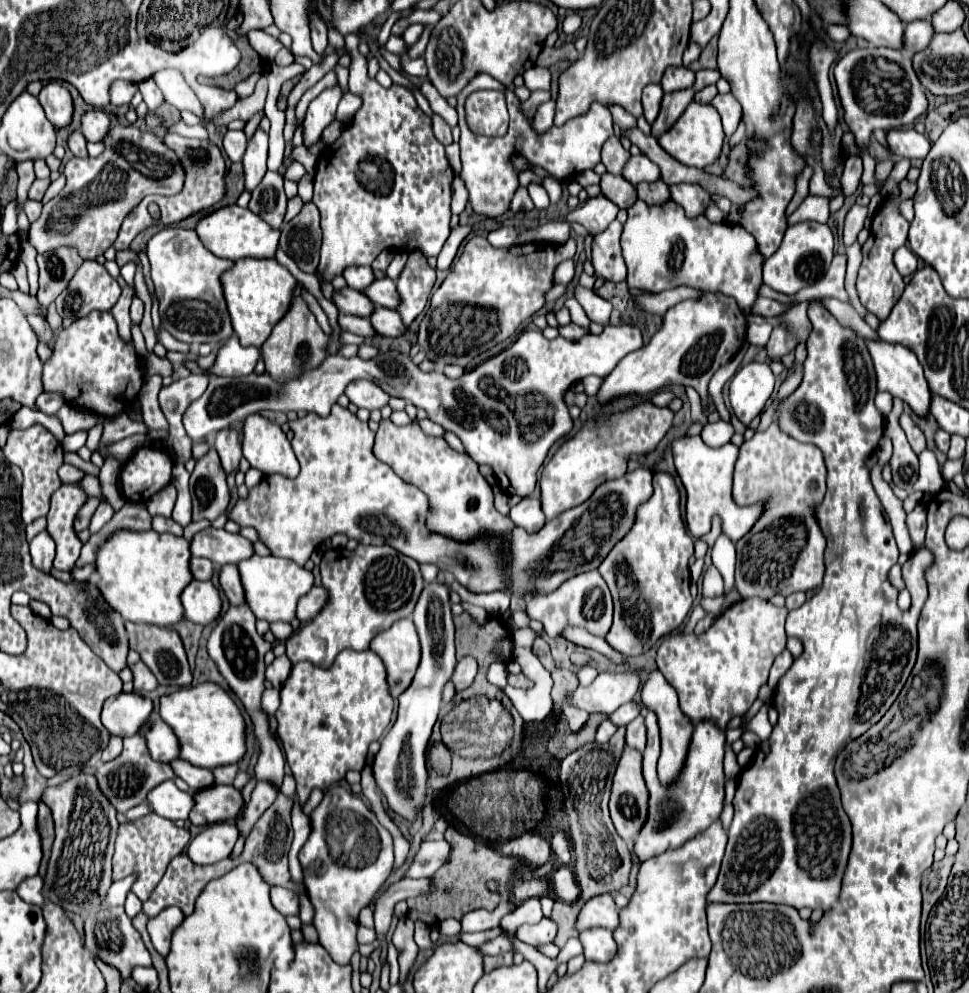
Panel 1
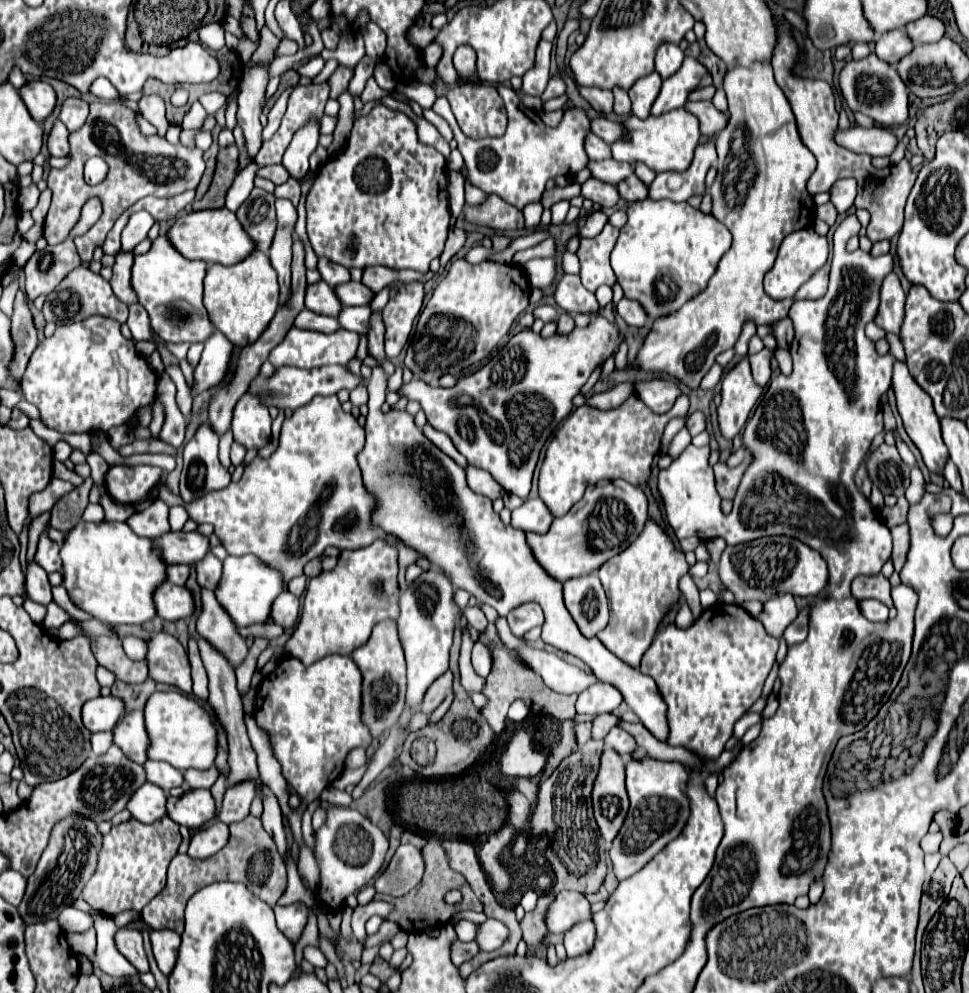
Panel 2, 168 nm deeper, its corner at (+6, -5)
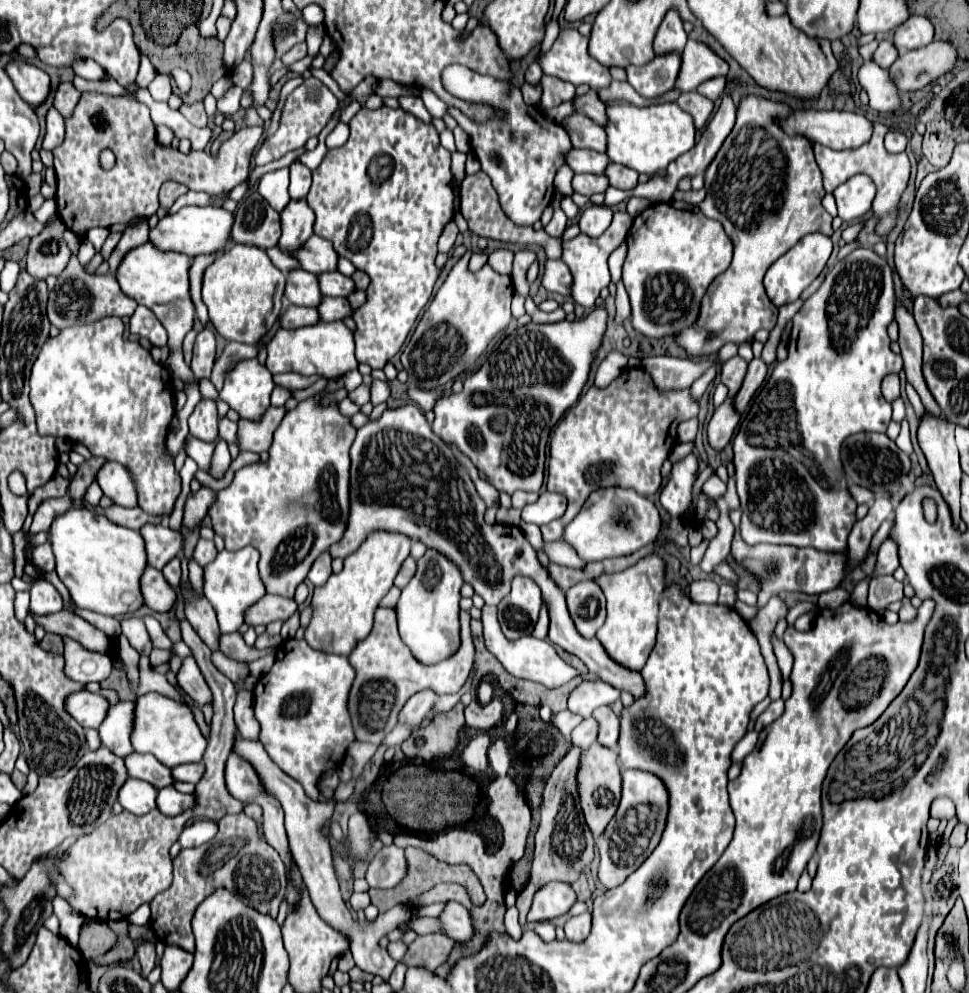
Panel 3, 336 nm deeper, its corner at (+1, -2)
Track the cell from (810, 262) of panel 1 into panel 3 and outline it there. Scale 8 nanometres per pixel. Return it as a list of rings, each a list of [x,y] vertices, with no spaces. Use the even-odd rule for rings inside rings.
[[[810,233],[810,235],[802,237],[790,251],[786,251],[778,261],[774,261],[764,277],[764,287],[766,287],[766,293],[772,299],[772,303],[776,307],[782,307],[786,303],[796,301],[802,295],[802,291],[822,273],[830,253],[832,253],[830,237],[826,237],[822,233]]]

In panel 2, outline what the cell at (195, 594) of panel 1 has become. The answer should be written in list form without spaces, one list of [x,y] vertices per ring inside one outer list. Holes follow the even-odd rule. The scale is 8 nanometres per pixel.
[[[165,582],[155,592],[157,616],[169,622],[179,622],[195,614],[195,600],[187,586]]]

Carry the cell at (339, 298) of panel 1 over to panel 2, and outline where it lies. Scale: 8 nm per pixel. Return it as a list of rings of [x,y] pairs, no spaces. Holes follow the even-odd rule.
[[[317,282],[317,284],[309,284],[307,288],[305,308],[323,316],[337,318],[337,314],[343,310],[343,304],[339,304],[339,298],[335,296],[335,290],[329,284]]]

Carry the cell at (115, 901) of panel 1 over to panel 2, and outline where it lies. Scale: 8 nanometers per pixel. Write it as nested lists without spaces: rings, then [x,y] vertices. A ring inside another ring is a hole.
[[[73,906],[63,908],[63,912],[59,914],[59,924],[65,932],[85,932],[93,928],[93,922],[95,922],[95,916],[91,912],[83,912]]]

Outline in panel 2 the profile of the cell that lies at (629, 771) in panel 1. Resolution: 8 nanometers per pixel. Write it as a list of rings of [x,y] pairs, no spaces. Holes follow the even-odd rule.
[[[605,748],[601,756],[601,768],[591,798],[601,836],[605,842],[613,842],[623,826],[623,820],[627,818],[629,808],[629,796],[625,790],[625,764],[613,748]]]

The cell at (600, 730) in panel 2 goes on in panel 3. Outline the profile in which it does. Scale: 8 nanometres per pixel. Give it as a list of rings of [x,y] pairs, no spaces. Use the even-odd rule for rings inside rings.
[[[590,717],[590,719],[584,719],[568,737],[568,741],[574,745],[574,747],[580,747],[580,749],[586,749],[588,745],[592,745],[596,741],[596,731],[598,731],[598,725],[596,721]]]

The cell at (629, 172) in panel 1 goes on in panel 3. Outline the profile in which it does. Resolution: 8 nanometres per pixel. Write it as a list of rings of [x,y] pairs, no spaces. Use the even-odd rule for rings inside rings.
[[[570,149],[564,157],[564,163],[574,173],[596,173],[602,175],[610,159],[604,153],[596,153],[592,149]]]

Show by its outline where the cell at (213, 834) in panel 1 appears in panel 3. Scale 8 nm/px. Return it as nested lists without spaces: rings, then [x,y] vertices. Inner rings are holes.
[[[194,821],[192,825],[186,825],[178,837],[178,843],[182,847],[198,847],[202,843],[212,841],[212,837],[218,833],[218,825],[214,821]]]

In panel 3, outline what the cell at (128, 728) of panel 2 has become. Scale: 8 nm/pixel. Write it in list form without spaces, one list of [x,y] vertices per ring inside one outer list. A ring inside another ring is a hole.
[[[120,701],[116,705],[110,705],[102,725],[98,727],[98,735],[104,747],[108,747],[118,757],[126,757],[132,753],[130,733],[132,733],[132,715],[134,715],[134,703]]]

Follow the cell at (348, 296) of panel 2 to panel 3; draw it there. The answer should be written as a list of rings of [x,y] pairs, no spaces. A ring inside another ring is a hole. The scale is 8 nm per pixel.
[[[328,271],[328,273],[318,273],[316,275],[320,281],[320,293],[328,297],[346,297],[348,293],[354,291],[354,281],[338,271]]]

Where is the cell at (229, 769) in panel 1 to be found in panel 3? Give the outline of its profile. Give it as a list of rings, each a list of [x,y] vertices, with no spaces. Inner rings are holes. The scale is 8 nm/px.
[[[186,763],[186,765],[172,767],[170,771],[172,771],[172,779],[174,781],[186,781],[186,783],[194,785],[204,775],[204,765],[202,763]]]

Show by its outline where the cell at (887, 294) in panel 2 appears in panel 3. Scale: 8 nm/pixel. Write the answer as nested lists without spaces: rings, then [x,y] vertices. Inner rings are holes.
[[[896,303],[896,323],[900,327],[900,349],[902,349],[902,359],[904,359],[904,371],[908,383],[916,389],[920,395],[926,413],[934,417],[944,417],[940,409],[936,409],[936,401],[932,401],[932,393],[928,393],[928,387],[924,385],[924,375],[922,375],[922,337],[920,331],[914,323],[914,317],[902,307],[902,303]]]

